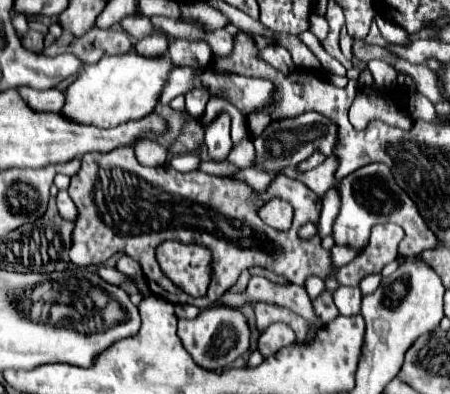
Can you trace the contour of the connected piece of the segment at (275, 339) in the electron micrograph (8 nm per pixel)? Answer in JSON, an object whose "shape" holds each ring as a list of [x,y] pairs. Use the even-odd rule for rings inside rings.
{"shape":[[[276,322],[272,324],[258,340],[258,350],[264,354],[264,356],[270,356],[274,352],[278,352],[280,348],[284,346],[290,346],[288,340],[294,344],[296,336],[292,332],[292,328],[288,324],[282,324],[282,322]]]}

